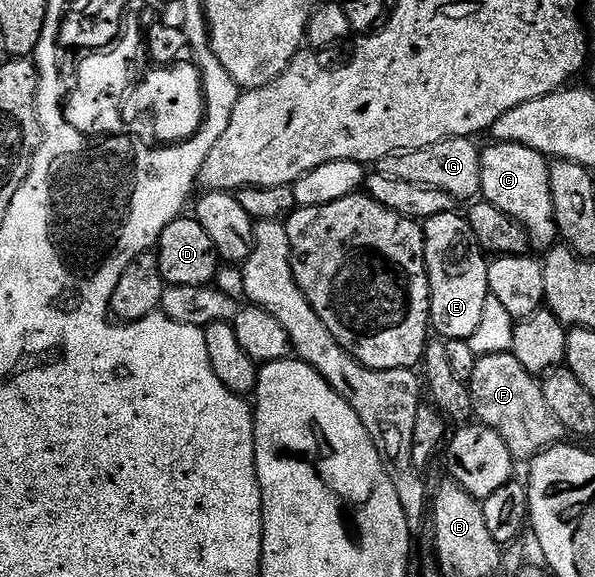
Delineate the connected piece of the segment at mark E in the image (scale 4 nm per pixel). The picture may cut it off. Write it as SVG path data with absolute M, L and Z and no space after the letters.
M461 213L427 218L426 267L430 281L430 324L439 339L469 340L480 325L484 304L490 299L488 258L476 240L469 221Z

